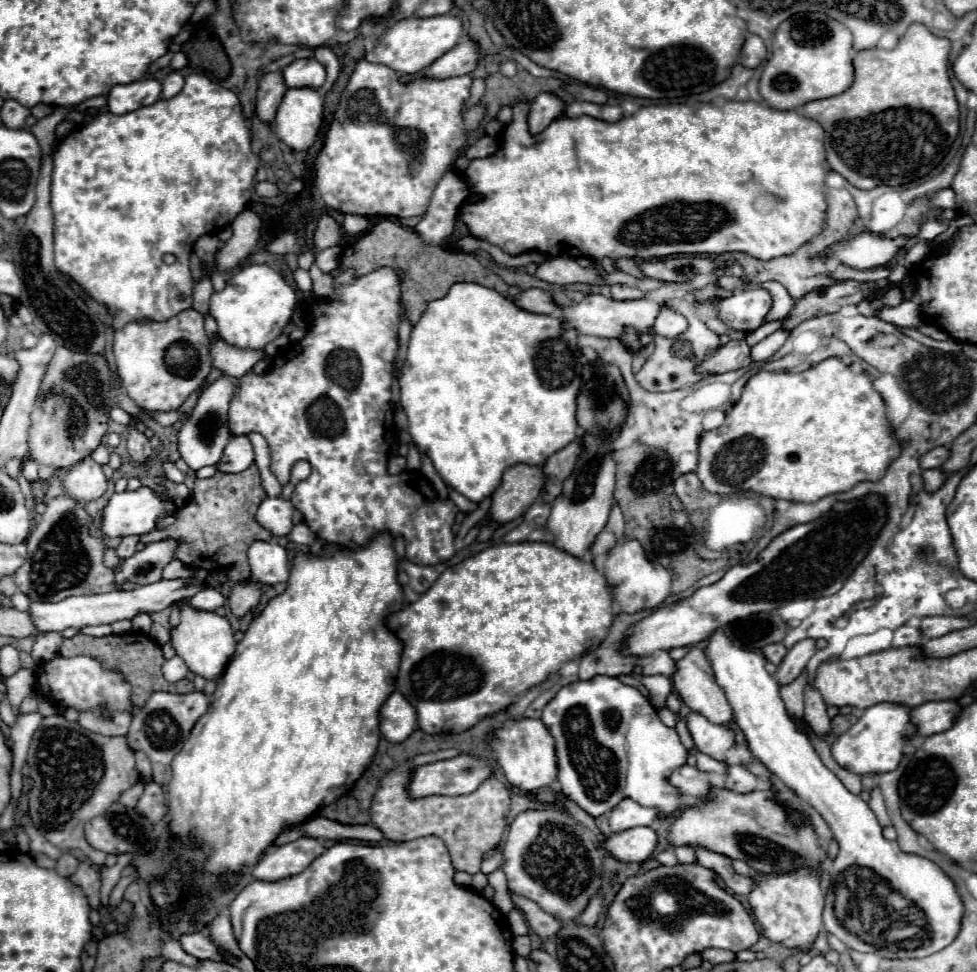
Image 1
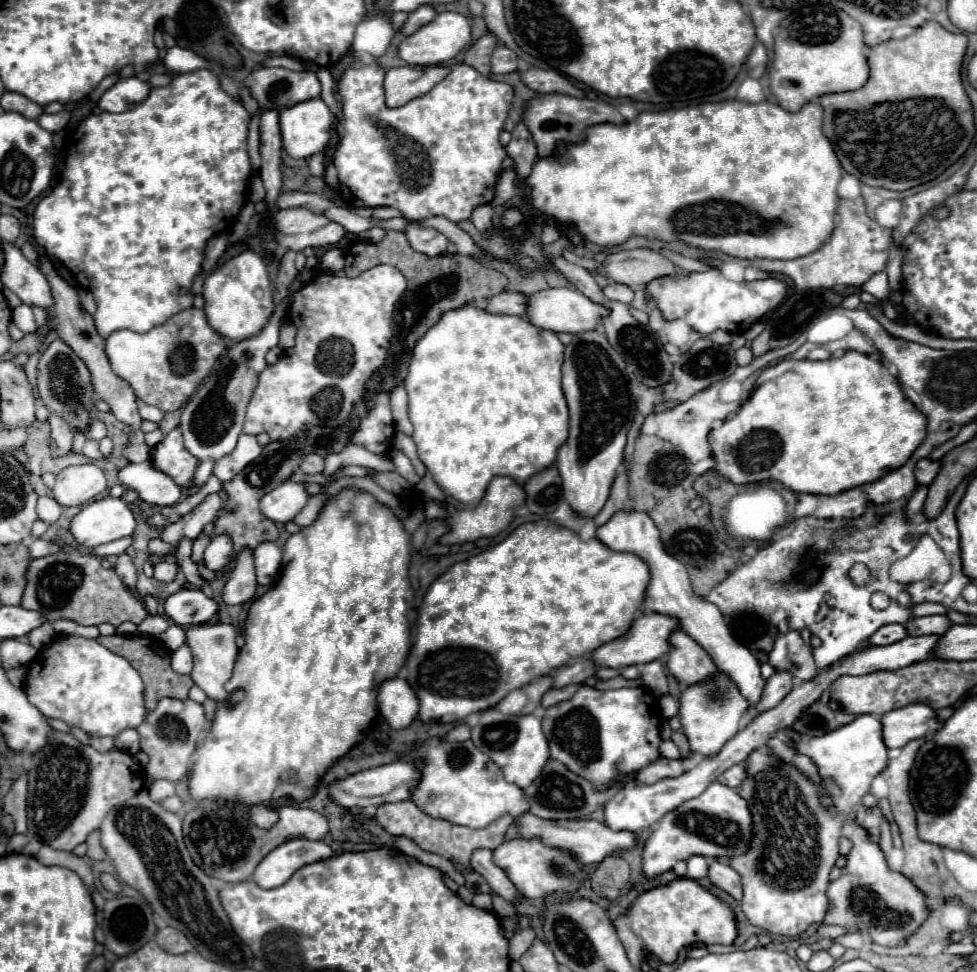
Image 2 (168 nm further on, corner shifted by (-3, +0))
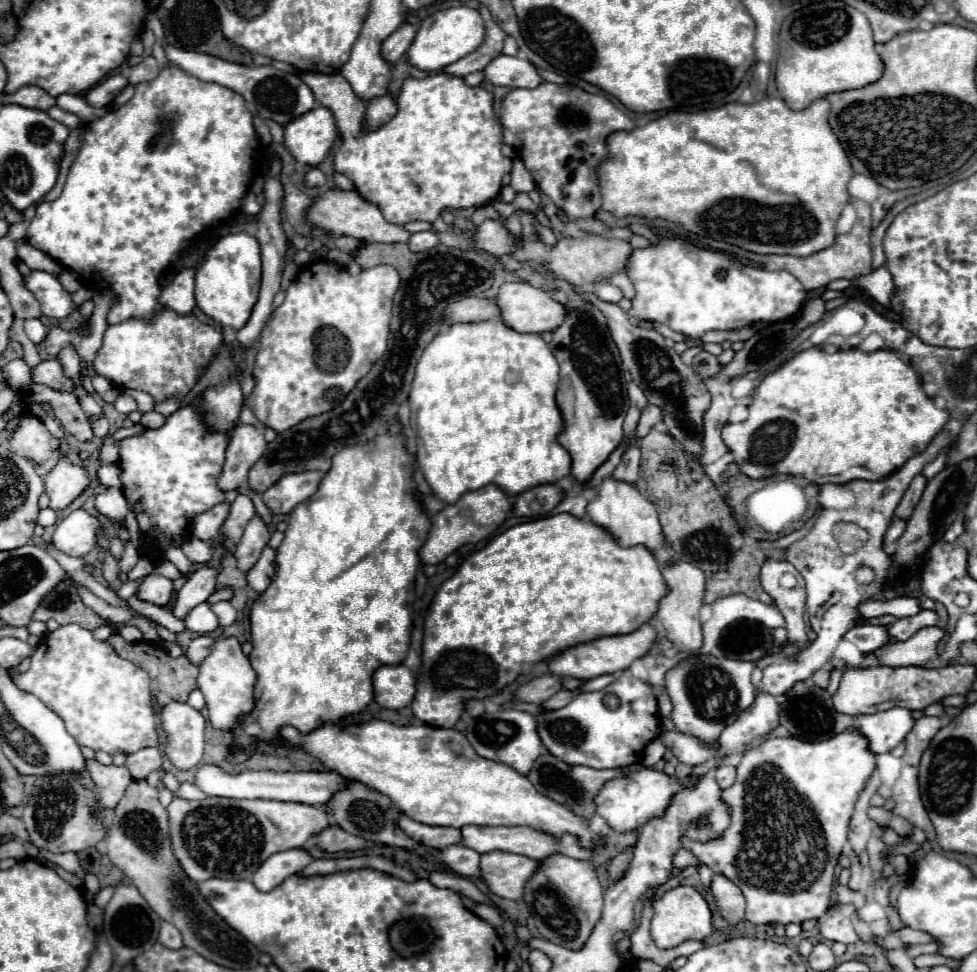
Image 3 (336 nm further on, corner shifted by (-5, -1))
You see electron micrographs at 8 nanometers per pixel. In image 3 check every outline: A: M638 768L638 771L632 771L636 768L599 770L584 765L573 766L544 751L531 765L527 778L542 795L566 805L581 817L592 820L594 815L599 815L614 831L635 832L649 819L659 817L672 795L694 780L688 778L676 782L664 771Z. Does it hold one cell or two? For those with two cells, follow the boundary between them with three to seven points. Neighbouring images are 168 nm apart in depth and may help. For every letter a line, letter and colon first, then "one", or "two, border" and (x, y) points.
A: two, border (626, 769), (620, 775), (610, 778), (599, 789), (593, 799), (595, 814)

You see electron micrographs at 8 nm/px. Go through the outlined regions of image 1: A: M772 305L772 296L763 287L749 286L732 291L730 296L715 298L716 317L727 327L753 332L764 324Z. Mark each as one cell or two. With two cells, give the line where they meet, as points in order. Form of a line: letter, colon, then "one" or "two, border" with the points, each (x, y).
A: one

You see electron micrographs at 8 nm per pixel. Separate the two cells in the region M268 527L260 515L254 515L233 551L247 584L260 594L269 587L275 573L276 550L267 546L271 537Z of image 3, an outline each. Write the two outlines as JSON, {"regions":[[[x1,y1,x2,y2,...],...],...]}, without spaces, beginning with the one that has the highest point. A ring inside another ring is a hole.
{"regions":[[[254,515,243,530,242,538,236,546,234,557,240,571,247,573,260,558,264,547,267,547,271,534,269,525,260,515]],[[270,546,264,547,255,565,245,573,247,584,258,593,266,591,275,573,276,550]]]}

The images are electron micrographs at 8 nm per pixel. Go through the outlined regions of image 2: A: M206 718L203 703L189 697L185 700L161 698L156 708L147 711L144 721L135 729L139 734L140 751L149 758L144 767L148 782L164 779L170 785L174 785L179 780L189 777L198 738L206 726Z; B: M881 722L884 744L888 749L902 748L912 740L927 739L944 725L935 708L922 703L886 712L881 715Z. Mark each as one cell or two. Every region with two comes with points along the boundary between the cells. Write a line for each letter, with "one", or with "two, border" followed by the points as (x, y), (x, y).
A: one
B: one

